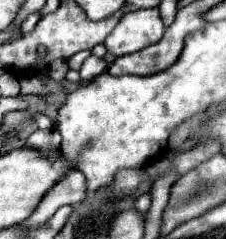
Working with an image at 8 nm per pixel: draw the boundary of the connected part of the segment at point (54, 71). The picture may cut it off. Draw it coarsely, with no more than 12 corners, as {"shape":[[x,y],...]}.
{"shape":[[53,61],[48,68],[49,76],[63,80],[69,70],[67,61]]}

